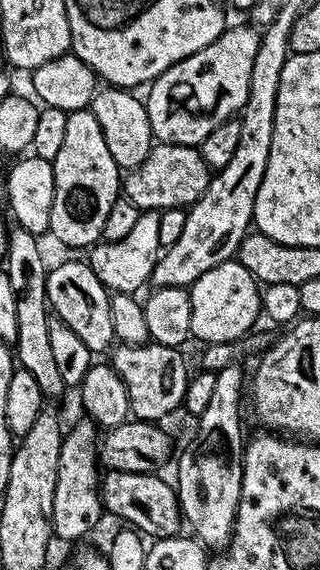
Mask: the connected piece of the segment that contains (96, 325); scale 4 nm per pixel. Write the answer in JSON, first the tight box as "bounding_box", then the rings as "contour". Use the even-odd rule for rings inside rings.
{"bounding_box":[45,261,115,352],"contour":[[[88,261],[61,262],[54,270],[52,267],[46,273],[45,302],[47,306],[53,309],[52,313],[56,318],[63,324],[67,324],[67,328],[71,328],[71,332],[75,332],[75,336],[79,336],[79,340],[83,340],[83,344],[87,344],[87,348],[94,352],[105,349],[108,351],[115,342],[111,324],[110,297],[110,291],[105,289],[99,276],[95,276]]]}

